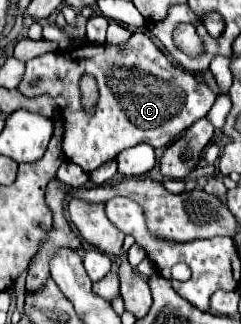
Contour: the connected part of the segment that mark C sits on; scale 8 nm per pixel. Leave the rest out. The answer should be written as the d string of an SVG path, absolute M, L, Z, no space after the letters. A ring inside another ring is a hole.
M142 31L132 33L124 45L86 43L30 59L18 91L24 97L54 97L64 119L62 151L68 161L80 165L86 173L92 173L102 163L112 161L120 151L140 143L148 143L154 149L168 147L192 123L206 117L218 97L210 85L198 83L190 71L170 63ZM84 73L94 75L98 81L100 99L96 113L86 113L80 105L78 83ZM34 79L40 81L32 87L30 83Z

